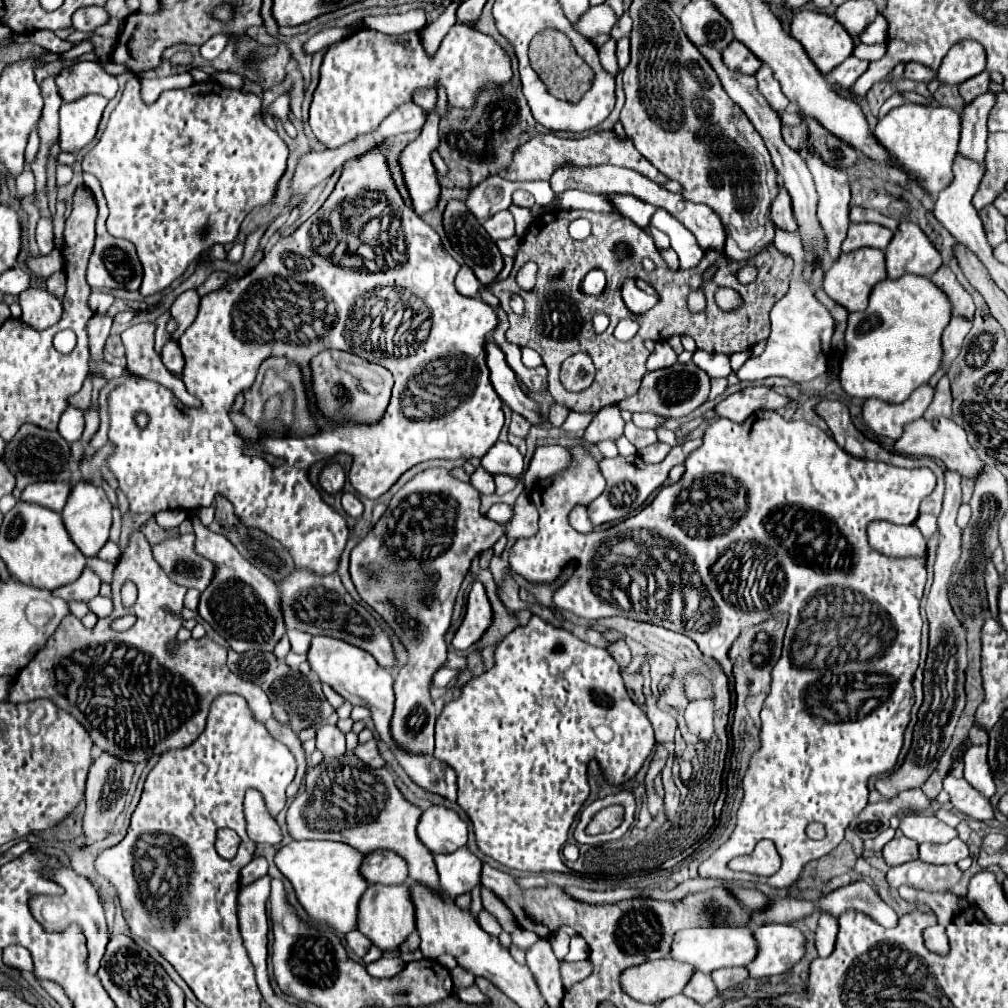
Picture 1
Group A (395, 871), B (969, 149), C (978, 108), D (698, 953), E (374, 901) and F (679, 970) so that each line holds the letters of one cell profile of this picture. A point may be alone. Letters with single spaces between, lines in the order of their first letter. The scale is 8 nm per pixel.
A
B C
D
E
F

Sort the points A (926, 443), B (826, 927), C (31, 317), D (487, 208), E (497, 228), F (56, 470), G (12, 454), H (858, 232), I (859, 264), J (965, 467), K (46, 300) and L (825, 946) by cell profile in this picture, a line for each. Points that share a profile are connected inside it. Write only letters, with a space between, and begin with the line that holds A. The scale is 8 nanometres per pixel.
A J
B L
C K
D
E
F G
H
I

